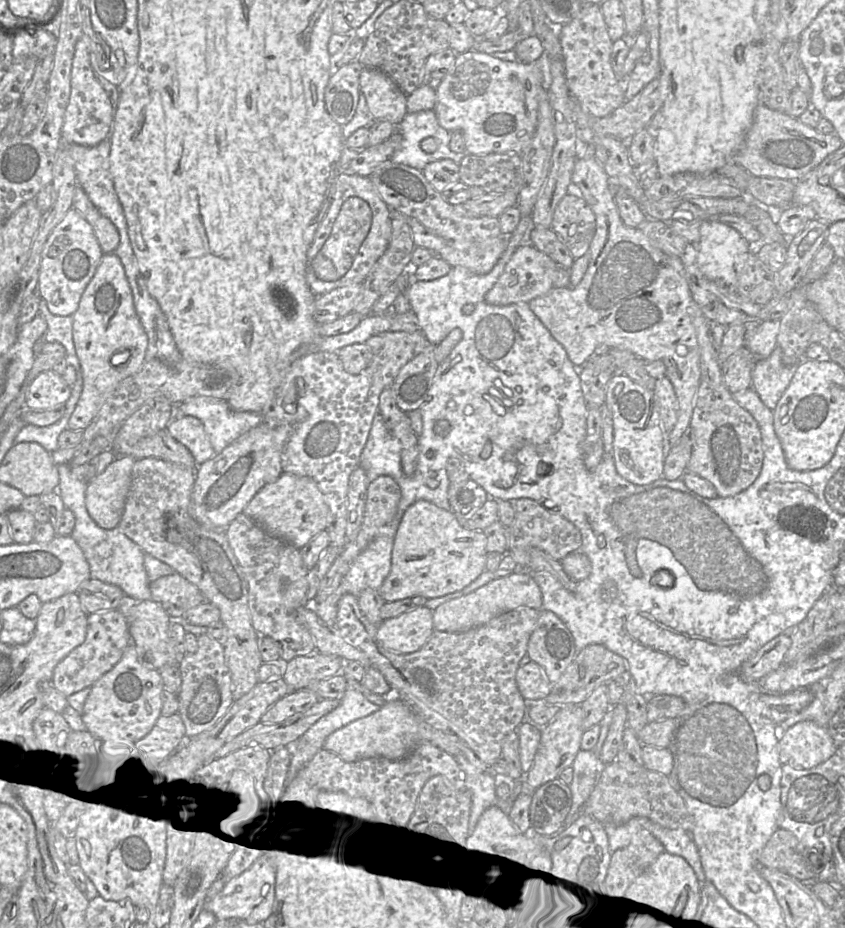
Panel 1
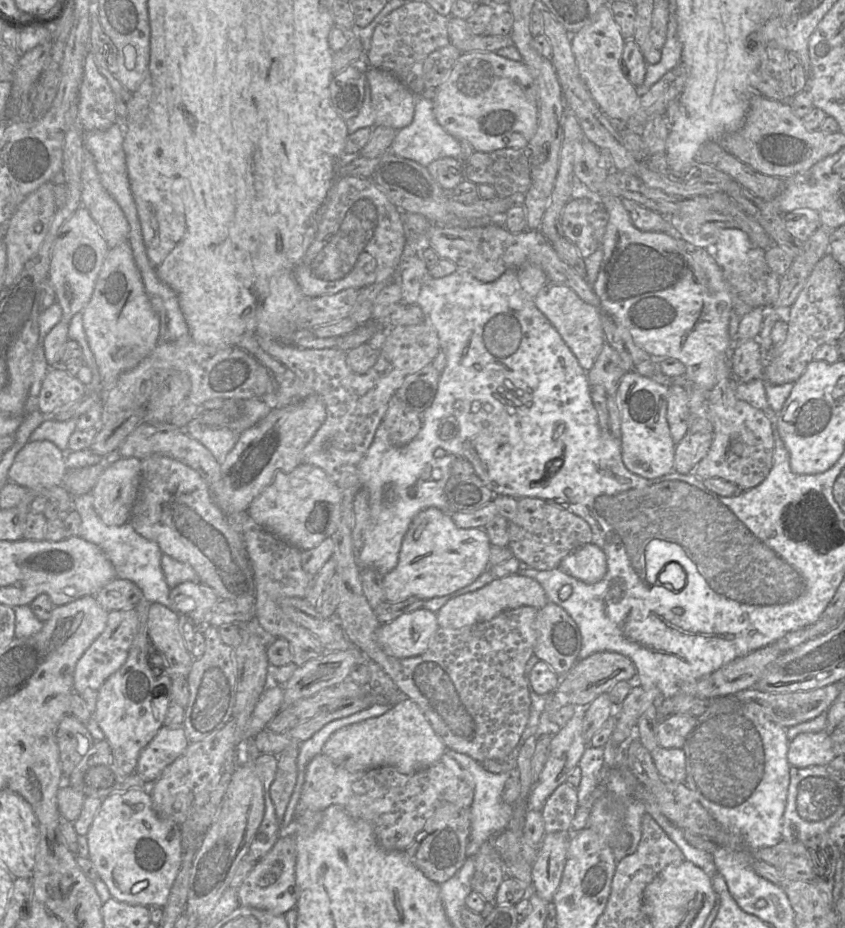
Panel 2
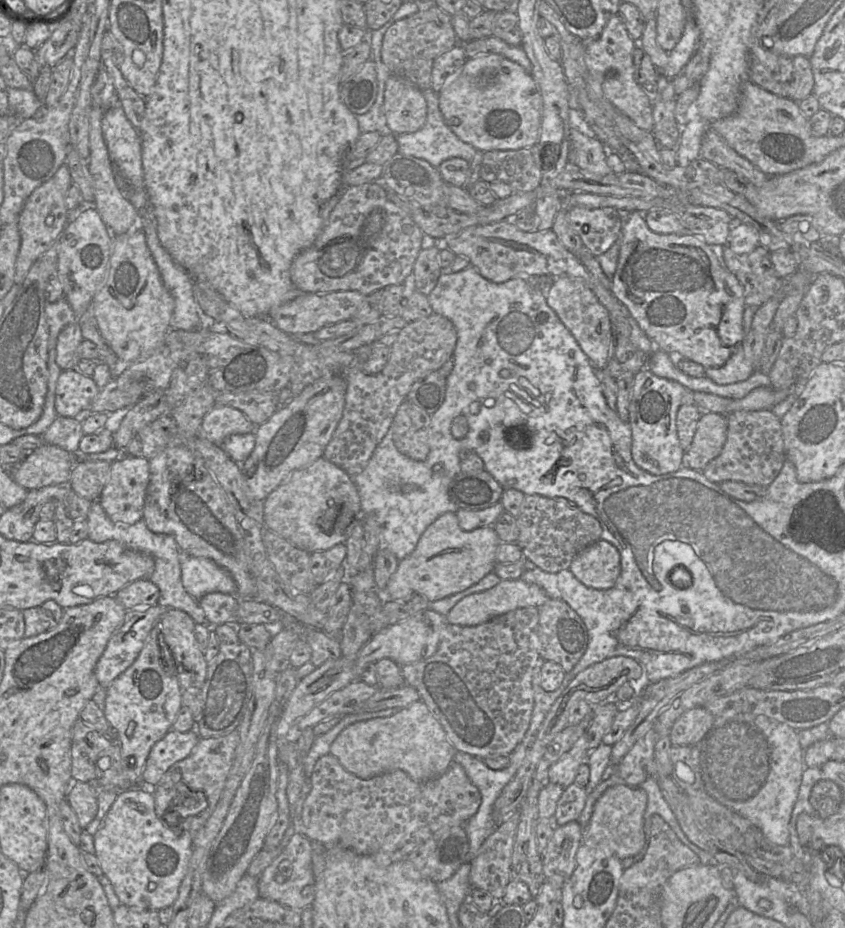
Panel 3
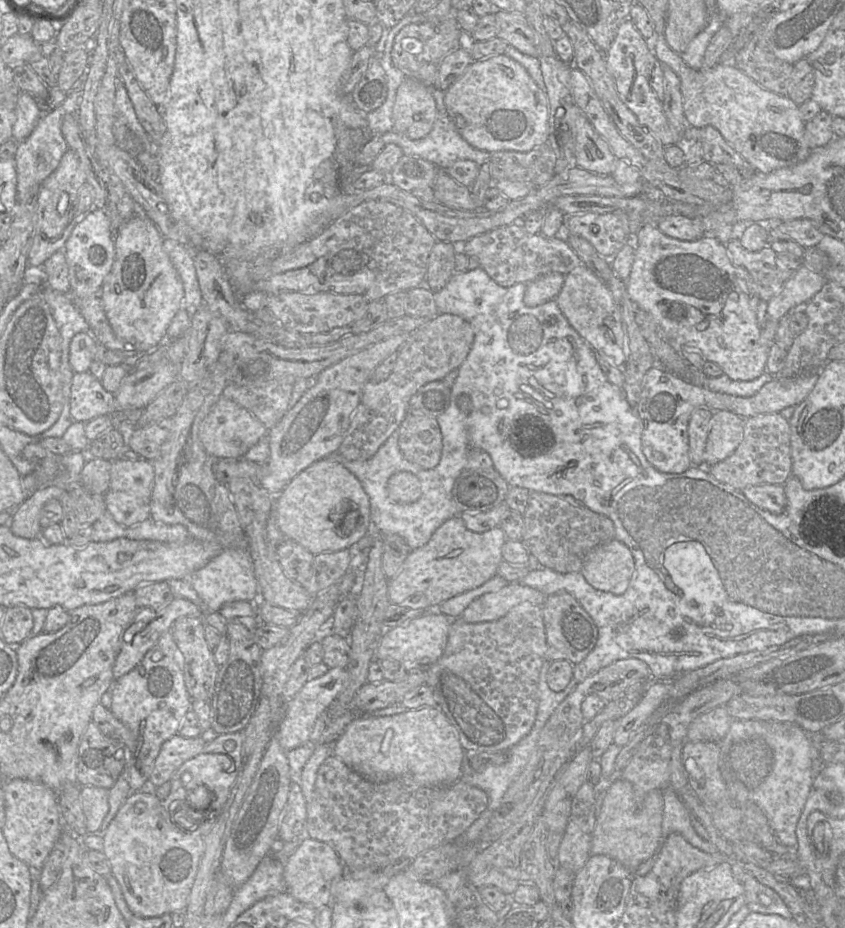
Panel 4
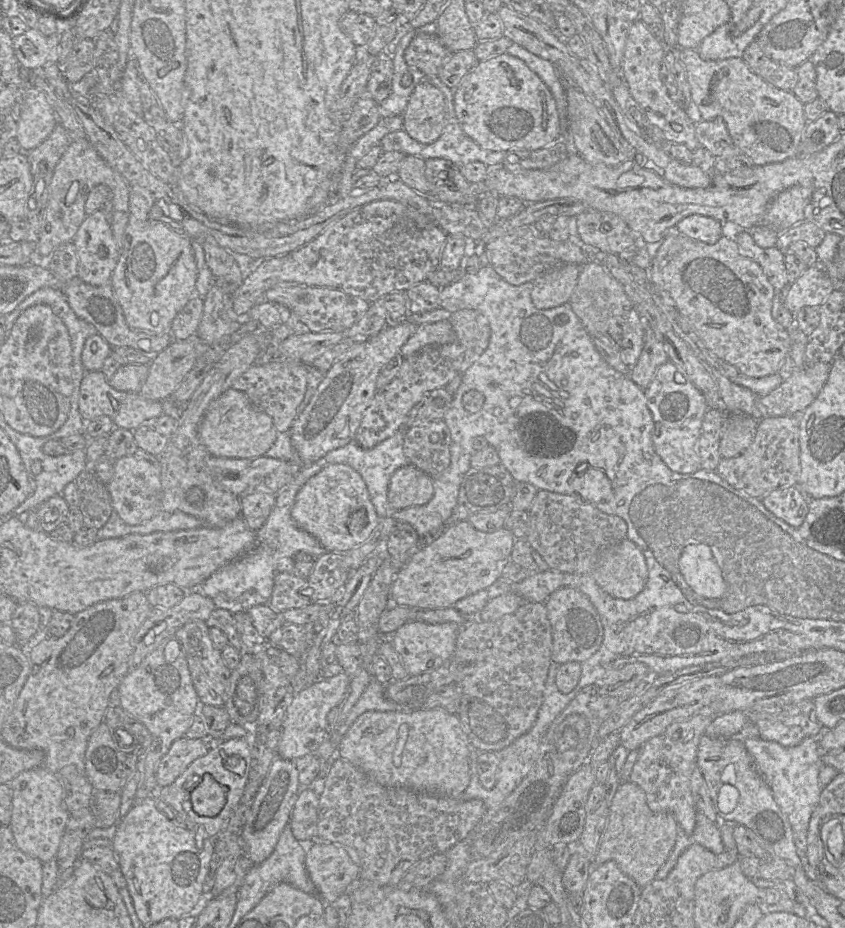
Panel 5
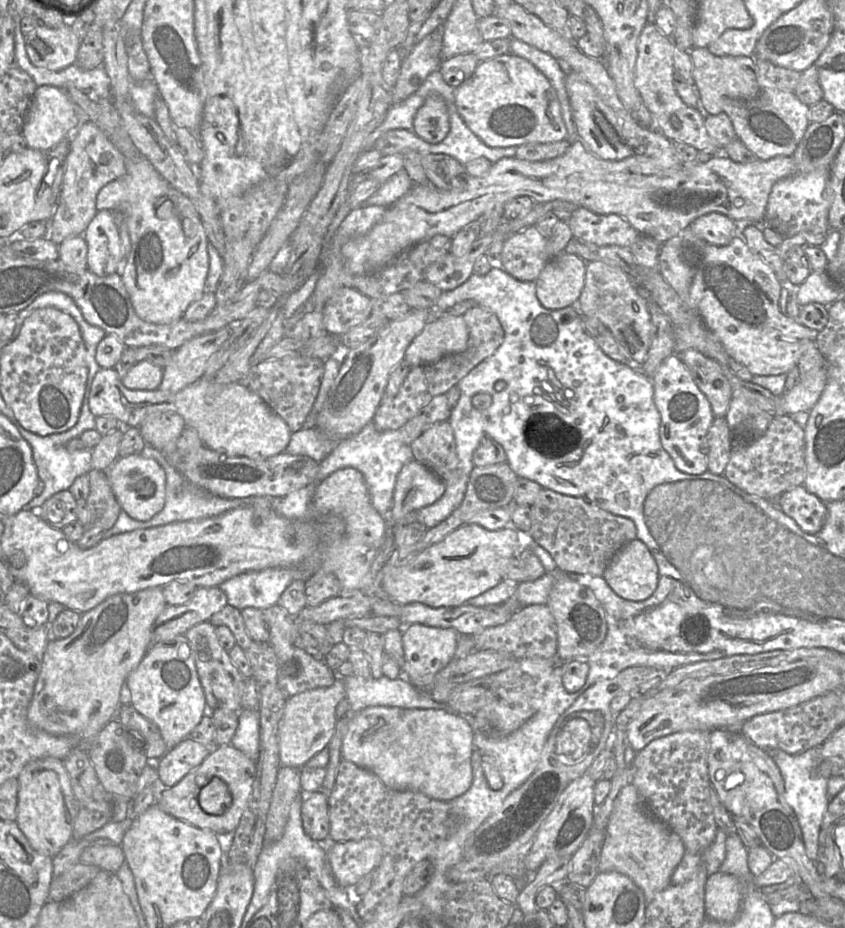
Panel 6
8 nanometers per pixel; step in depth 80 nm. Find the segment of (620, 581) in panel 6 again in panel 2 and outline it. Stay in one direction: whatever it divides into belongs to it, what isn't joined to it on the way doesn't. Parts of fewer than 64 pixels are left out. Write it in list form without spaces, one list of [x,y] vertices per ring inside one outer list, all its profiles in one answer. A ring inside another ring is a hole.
[[[586,544],[568,554],[561,561],[560,568],[575,579],[595,584],[606,574],[606,555],[597,545]]]

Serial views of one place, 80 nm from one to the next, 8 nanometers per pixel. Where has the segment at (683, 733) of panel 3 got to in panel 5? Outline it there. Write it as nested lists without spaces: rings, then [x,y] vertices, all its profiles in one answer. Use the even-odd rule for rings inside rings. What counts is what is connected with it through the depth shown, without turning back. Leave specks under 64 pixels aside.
[[[732,711],[715,715],[705,730],[710,737],[743,739],[748,736],[758,736],[756,727],[745,712]]]

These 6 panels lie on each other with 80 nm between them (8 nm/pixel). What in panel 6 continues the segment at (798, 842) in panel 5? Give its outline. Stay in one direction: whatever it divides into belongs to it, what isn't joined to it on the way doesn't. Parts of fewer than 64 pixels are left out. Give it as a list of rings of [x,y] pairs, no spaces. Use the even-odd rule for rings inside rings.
[[[820,747],[811,748],[800,754],[788,754],[779,749],[766,750],[778,766],[785,784],[785,800],[792,808],[801,828],[806,853],[818,873],[823,876],[826,869],[825,836],[822,828],[827,812],[829,797],[827,792],[827,779],[816,773],[820,763]]]

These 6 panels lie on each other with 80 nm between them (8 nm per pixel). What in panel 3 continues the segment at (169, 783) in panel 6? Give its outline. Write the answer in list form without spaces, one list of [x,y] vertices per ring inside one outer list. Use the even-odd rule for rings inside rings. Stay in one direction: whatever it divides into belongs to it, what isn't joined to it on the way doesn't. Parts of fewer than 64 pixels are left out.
[[[168,731],[151,748],[141,776],[142,782],[156,785],[173,764],[190,755],[200,739],[195,731]]]

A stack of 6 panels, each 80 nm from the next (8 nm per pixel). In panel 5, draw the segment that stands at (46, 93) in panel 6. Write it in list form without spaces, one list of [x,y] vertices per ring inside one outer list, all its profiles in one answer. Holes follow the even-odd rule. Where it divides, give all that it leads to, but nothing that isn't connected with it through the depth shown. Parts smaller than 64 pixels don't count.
[[[33,86],[25,87],[16,139],[22,152],[39,146],[59,124],[45,94]]]

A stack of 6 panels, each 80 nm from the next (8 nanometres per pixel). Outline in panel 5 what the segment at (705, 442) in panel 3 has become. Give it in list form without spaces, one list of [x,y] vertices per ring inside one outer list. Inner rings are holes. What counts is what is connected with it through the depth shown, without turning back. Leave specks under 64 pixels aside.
[[[728,414],[722,426],[720,455],[722,459],[736,457],[753,442],[758,422],[750,416]]]

